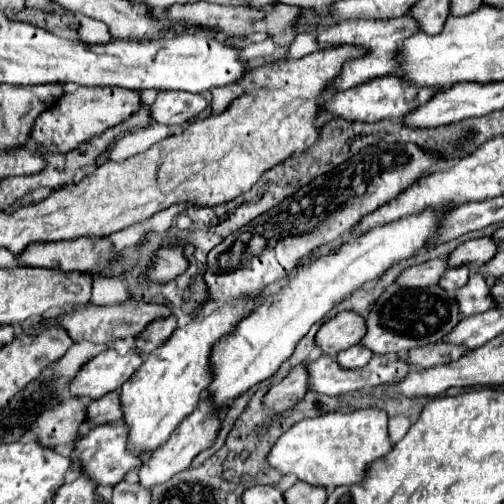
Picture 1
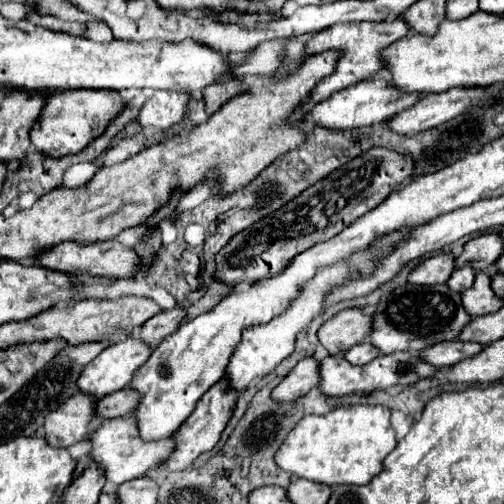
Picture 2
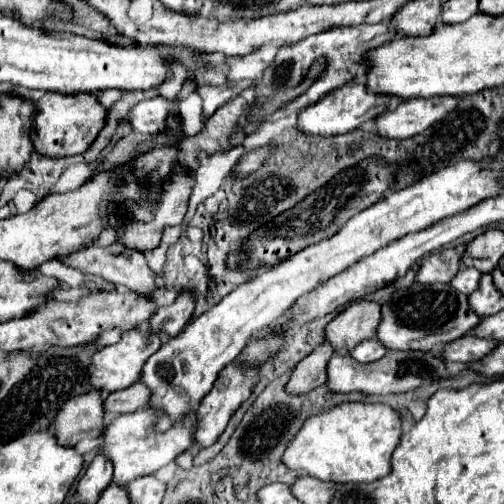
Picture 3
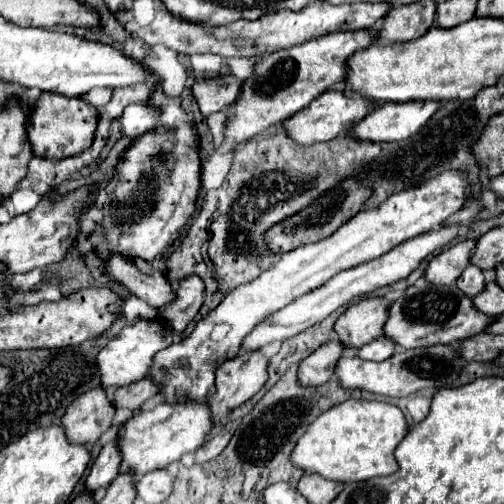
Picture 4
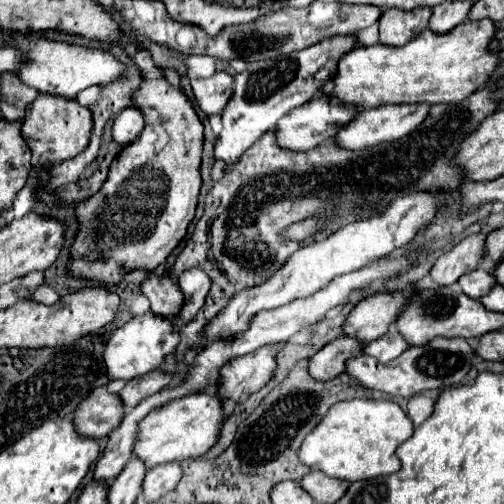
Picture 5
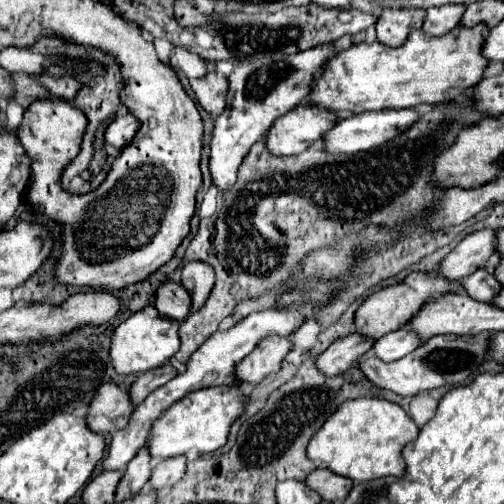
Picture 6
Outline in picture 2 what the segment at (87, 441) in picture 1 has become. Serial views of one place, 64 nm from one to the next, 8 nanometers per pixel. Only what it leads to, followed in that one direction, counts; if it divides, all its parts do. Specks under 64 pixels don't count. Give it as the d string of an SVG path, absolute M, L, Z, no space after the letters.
M122 416L116 420L106 420L90 438L92 442L92 458L94 462L104 466L106 480L120 486L128 480L144 476L148 470L154 470L156 466L164 464L166 458L174 452L174 436L164 438L164 440L154 440L154 442L144 442L140 440L138 428L136 428L136 418L134 416Z

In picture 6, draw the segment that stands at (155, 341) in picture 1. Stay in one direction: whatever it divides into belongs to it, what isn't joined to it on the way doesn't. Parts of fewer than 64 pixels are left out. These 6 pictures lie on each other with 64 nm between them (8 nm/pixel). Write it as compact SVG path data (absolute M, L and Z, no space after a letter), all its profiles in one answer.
M192 260L184 264L182 268L182 284L192 296L192 312L204 306L204 302L210 296L210 290L214 286L214 272L210 264L204 264L202 260Z

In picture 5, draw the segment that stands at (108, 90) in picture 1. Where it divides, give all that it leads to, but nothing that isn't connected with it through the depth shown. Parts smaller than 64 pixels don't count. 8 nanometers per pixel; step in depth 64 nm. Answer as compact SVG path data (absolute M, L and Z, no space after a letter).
M40 94L26 110L22 124L22 138L32 152L32 166L48 168L52 158L68 158L68 154L78 154L86 148L92 130L92 114L82 108L76 100Z

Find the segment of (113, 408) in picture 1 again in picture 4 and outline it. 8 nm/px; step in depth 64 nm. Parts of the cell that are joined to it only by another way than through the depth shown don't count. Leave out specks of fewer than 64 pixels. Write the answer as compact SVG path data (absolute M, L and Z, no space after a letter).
M146 376L144 380L136 380L136 384L128 384L124 388L118 388L114 394L114 406L116 408L130 408L138 410L148 398L152 398L160 388Z

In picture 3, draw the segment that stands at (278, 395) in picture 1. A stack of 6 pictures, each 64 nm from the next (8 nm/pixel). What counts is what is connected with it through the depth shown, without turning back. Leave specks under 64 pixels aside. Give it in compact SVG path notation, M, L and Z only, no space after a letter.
M328 342L320 344L312 354L308 354L304 360L298 362L290 382L286 384L286 390L292 394L304 394L322 386L328 378L326 368L332 354L334 354L334 348L328 346Z

